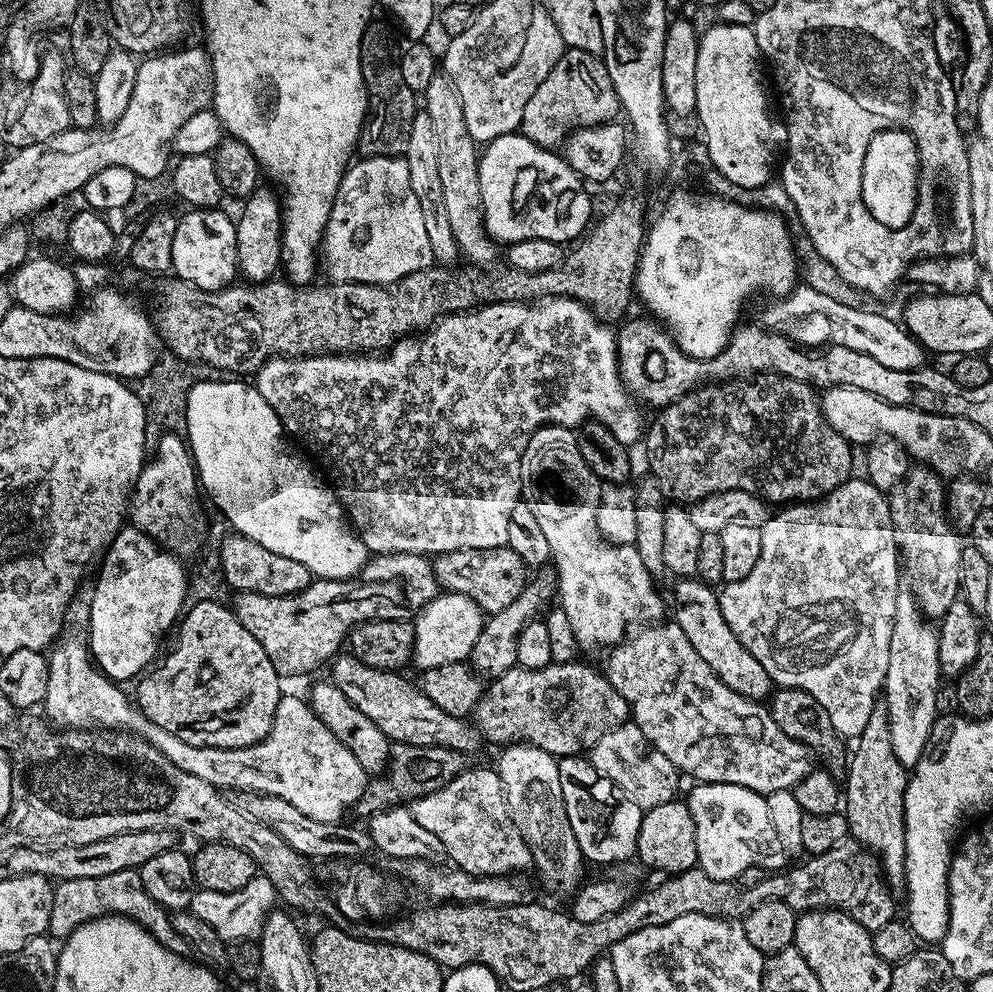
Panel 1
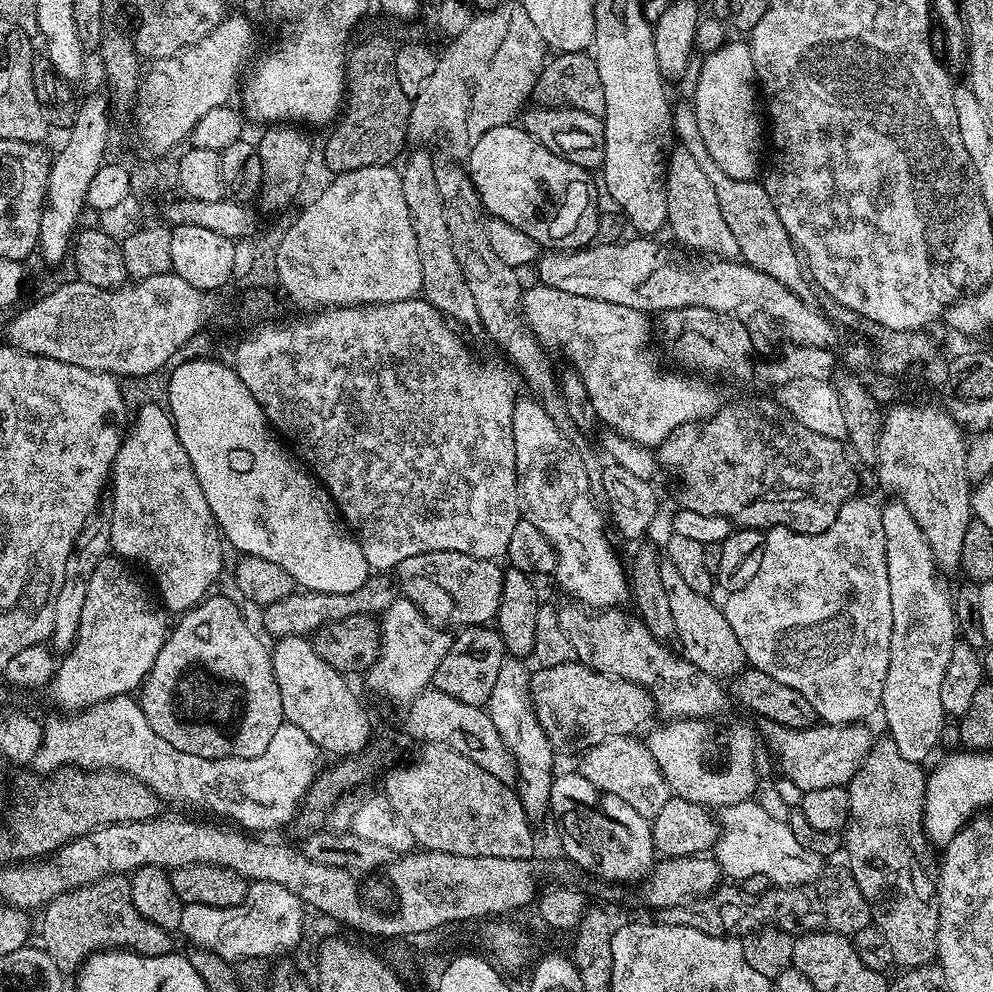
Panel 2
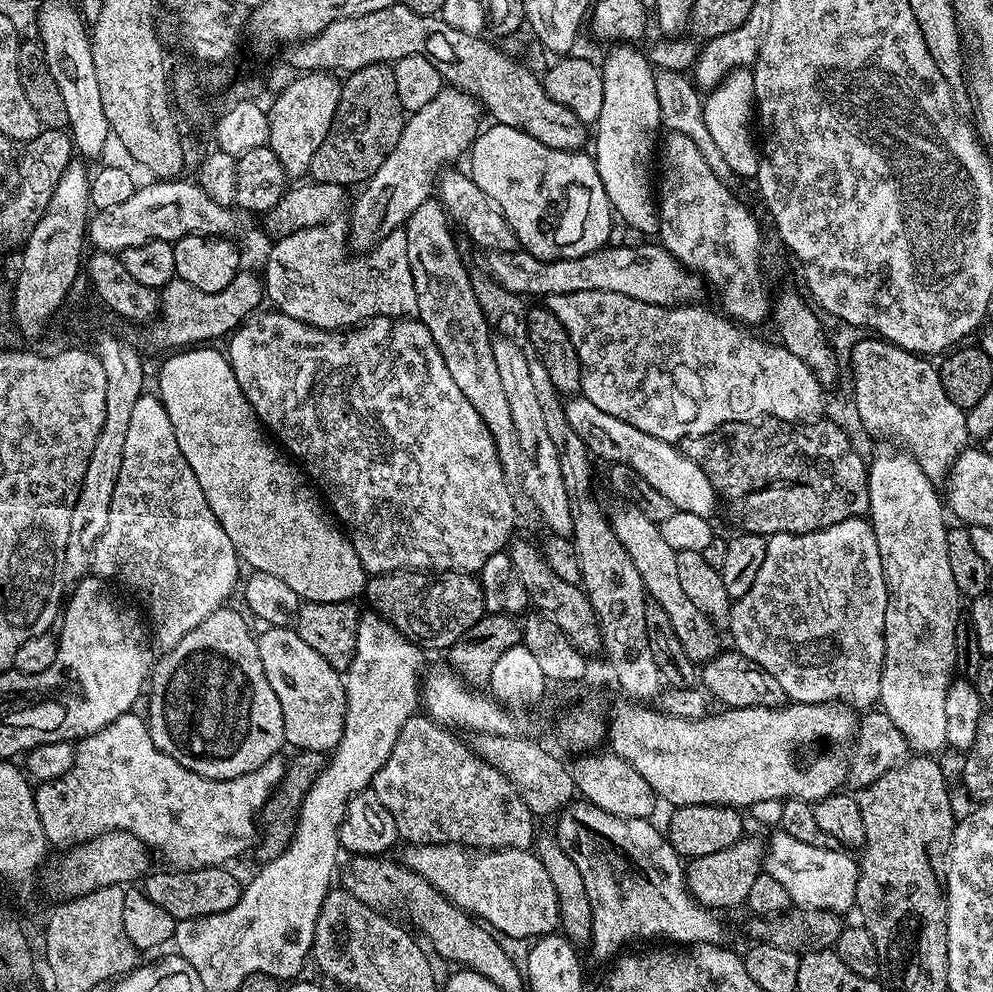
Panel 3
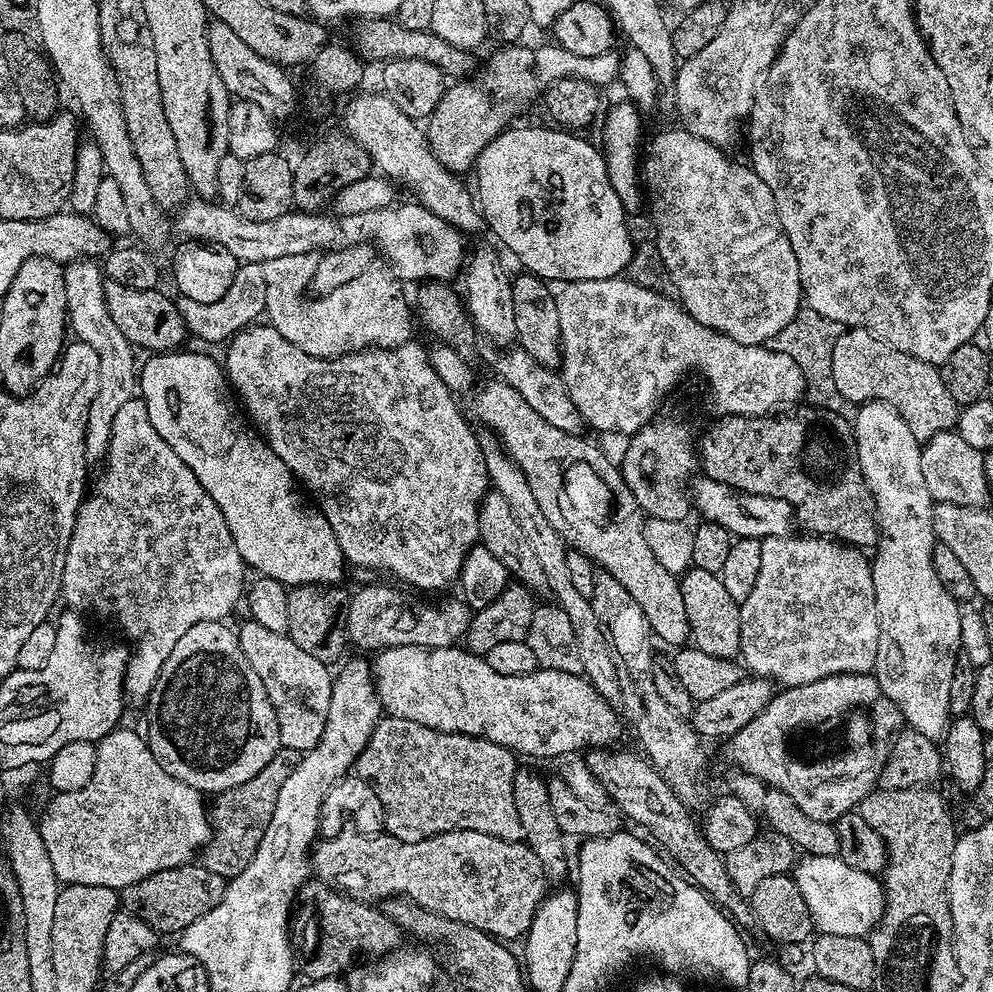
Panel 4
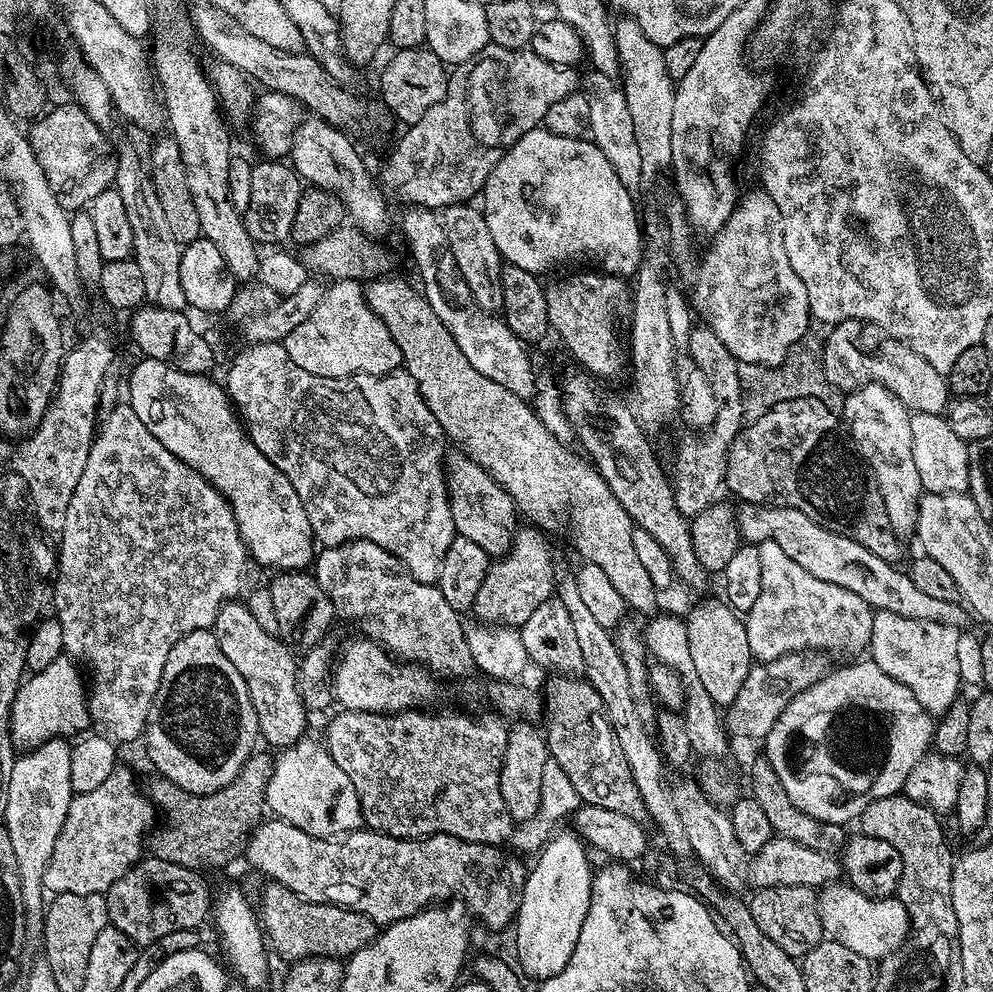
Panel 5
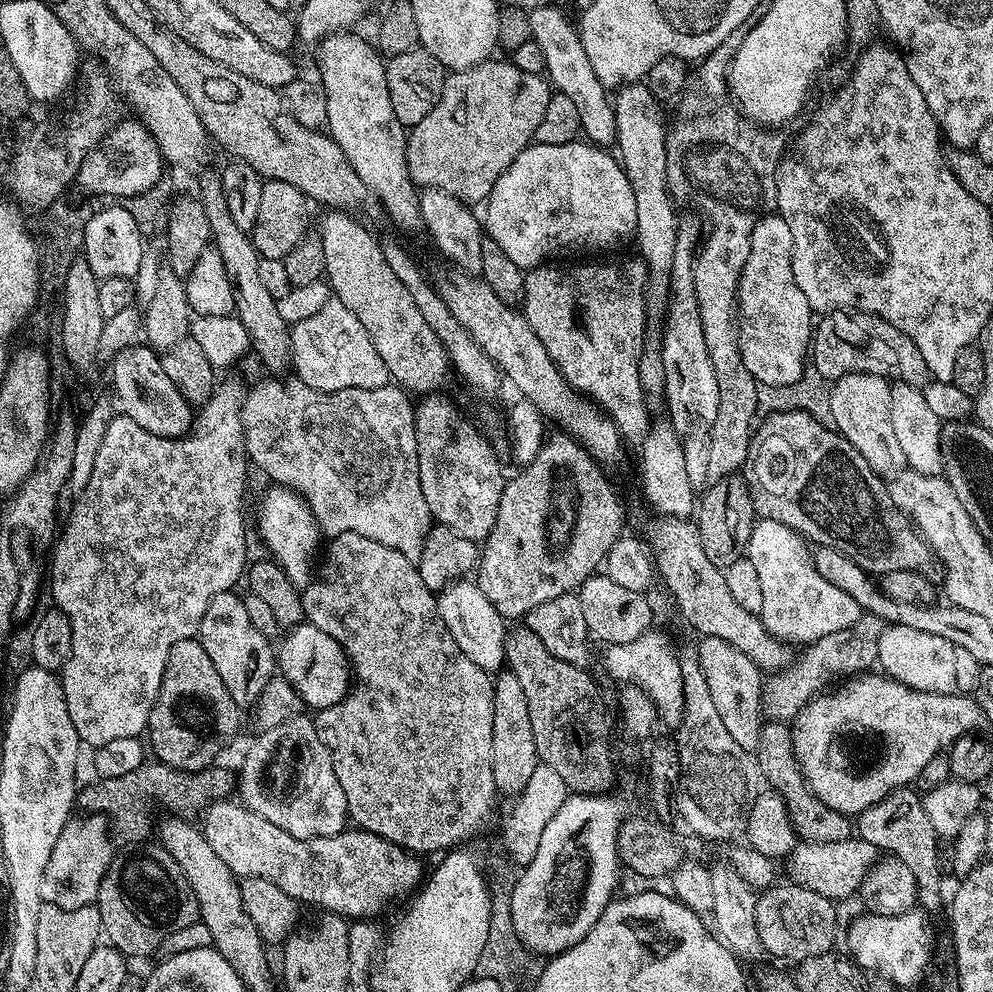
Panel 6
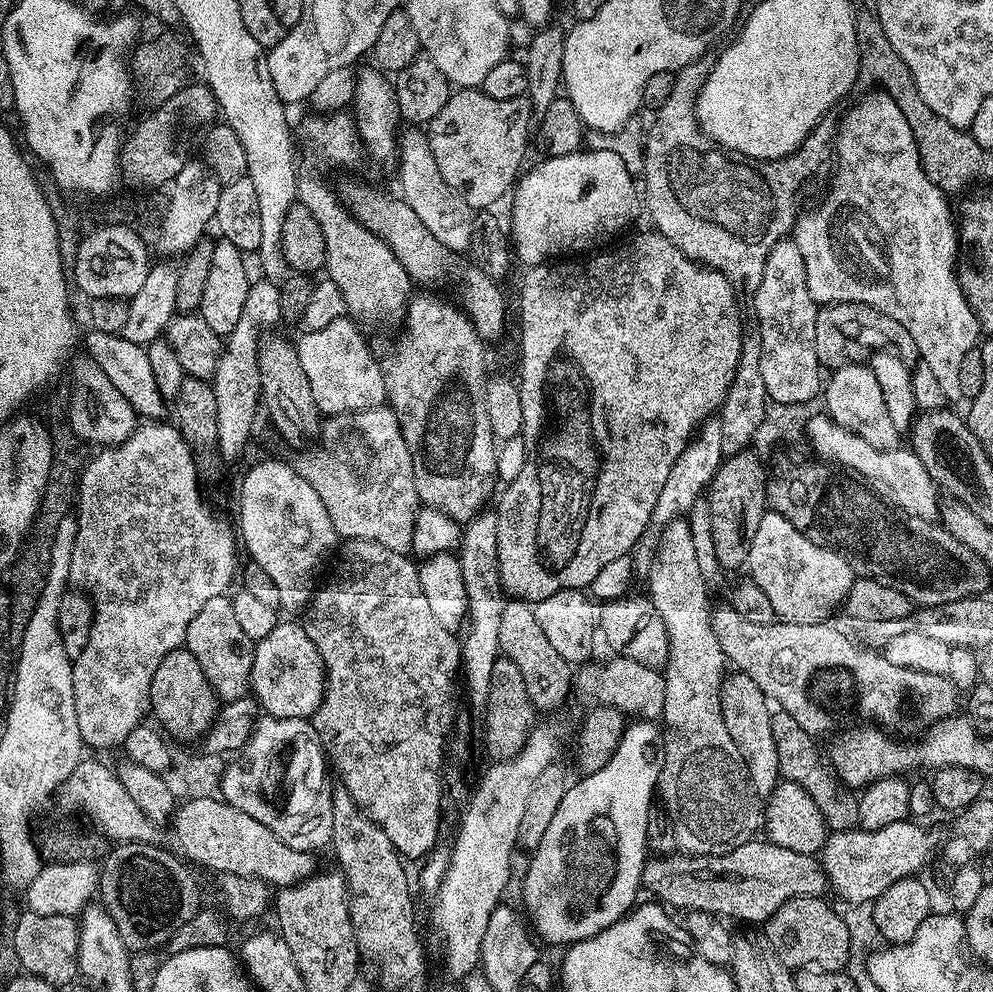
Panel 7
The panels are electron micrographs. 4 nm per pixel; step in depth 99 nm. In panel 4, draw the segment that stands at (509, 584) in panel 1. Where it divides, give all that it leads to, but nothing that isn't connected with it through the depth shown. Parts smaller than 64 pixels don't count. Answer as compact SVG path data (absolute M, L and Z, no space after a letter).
M368 584L351 593L347 603L344 628L345 630L347 628L351 640L356 645L370 652L408 645L423 648L453 647L467 635L472 617L472 610L463 599L454 598L413 611L405 608L396 589L386 584Z

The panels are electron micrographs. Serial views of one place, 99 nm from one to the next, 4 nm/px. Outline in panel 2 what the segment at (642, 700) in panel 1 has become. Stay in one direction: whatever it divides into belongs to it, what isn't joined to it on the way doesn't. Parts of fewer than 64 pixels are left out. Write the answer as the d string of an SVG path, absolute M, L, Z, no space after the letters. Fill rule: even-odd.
M567 602L560 604L558 611L562 630L570 637L570 642L576 651L576 660L585 664L587 668L593 668L595 672L605 672L608 676L615 676L617 680L629 680L640 684L653 698L655 711L668 720L706 720L719 717L719 712L730 703L729 693L719 679L691 664L679 651L668 649L665 641L658 639L648 627L640 621L637 615L628 618L624 610L593 610L579 602ZM765 723L768 744L784 771L784 776L800 788L801 793L822 790L822 786L846 786L854 778L858 766L866 758L874 743L874 735L867 723L826 724L817 723L811 728L790 729L774 723Z

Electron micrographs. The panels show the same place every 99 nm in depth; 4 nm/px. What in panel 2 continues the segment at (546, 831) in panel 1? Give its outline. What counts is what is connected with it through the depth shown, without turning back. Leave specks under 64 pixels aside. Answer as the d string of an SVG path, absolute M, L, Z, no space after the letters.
M520 658L505 659L502 670L498 670L498 682L494 686L494 694L490 694L486 711L494 726L498 726L502 742L506 742L510 754L516 759L516 767L522 773L518 795L529 821L536 822L539 816L547 817L552 806L550 790L554 779L554 749L536 717L536 710L530 699L530 668L524 664L527 663Z

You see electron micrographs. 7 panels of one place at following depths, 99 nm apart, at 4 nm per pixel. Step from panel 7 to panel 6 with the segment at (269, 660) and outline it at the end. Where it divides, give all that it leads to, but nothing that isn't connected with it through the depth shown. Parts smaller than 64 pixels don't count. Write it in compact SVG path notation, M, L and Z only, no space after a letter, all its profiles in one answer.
M307 622L295 625L289 632L292 633L279 641L280 648L278 644L279 675L281 672L293 684L291 687L295 695L305 705L308 703L312 710L329 708L339 700L343 700L350 691L350 681L354 676L344 647L334 638L330 638L330 634L318 630L318 626Z

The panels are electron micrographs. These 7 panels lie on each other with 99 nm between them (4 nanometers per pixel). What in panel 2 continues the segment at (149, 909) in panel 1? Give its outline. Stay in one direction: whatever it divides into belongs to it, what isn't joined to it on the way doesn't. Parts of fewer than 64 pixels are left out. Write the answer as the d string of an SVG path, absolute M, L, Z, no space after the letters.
M106 875L93 884L82 885L81 888L72 889L54 897L52 901L42 909L44 917L40 920L40 936L44 951L54 958L54 962L65 974L79 973L83 963L93 952L107 950L109 948L122 948L129 952L137 952L143 956L166 956L173 951L173 933L168 932L162 926L154 926L134 906L130 898L131 879L127 875Z

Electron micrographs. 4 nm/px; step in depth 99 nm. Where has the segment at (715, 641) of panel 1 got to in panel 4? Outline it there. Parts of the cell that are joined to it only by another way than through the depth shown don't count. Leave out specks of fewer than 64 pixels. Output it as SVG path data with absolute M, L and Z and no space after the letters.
M492 378L477 394L476 416L488 427L485 429L495 433L509 458L520 467L522 474L526 474L526 482L530 482L530 490L534 490L534 498L537 499L538 506L542 506L542 514L546 514L546 522L554 526L564 543L589 556L607 575L613 576L618 582L622 582L622 586L626 586L626 590L630 590L634 602L642 606L642 614L646 614L646 622L652 628L653 637L657 641L665 640L668 644L676 644L675 646L687 645L690 633L680 581L670 574L670 570L666 570L666 566L662 566L662 562L658 562L658 558L654 558L654 550L650 550L650 546L646 544L646 517L641 512L634 494L630 494L630 486L626 486L614 460L598 445L584 440L583 435L566 434L566 430L550 426L550 422L546 422L542 414L526 406L526 398L522 398L518 390L514 390L499 378Z

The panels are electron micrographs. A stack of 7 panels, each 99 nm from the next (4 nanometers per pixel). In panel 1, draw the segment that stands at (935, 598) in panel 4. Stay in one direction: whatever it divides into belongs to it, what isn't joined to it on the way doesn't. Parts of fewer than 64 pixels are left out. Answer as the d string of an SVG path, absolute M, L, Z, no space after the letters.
M901 590L894 612L894 630L890 634L890 666L886 666L882 699L888 703L890 743L894 746L894 754L898 754L898 762L909 770L922 758L938 715L936 699L940 696L942 677L936 634L937 629L926 622L916 605L915 596L911 591Z

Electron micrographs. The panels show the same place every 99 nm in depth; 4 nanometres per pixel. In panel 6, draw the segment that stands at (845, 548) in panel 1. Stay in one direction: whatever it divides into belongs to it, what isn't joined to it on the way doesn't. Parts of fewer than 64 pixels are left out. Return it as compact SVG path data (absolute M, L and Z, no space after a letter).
M757 519L746 537L746 545L748 544L746 559L754 562L760 585L762 585L762 610L758 614L760 625L773 641L785 640L788 644L805 646L811 644L813 640L822 638L823 635L854 626L862 615L862 609L858 601L848 596L838 586L834 586L816 569L810 554L808 556L798 539L800 538L797 533L785 526L781 520Z

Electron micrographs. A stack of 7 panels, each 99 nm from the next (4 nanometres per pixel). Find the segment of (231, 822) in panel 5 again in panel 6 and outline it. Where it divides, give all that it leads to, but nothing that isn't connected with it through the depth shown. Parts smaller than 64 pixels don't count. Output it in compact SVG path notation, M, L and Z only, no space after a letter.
M148 760L127 774L105 776L93 781L94 800L98 802L98 814L106 815L109 821L109 833L113 843L119 847L138 848L156 830L154 806L160 804L173 815L196 818L207 811L210 802L225 801L237 789L238 778L235 771L215 764L202 771L178 771L157 760Z

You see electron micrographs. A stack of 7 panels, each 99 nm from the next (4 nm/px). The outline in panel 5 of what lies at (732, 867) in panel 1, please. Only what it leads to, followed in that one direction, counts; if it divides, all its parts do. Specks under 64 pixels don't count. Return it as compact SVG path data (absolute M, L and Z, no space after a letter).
M833 882L819 889L816 904L823 935L842 942L842 946L854 950L854 954L862 954L862 958L873 962L898 950L910 935L906 906L902 906L898 898L872 900L847 882Z

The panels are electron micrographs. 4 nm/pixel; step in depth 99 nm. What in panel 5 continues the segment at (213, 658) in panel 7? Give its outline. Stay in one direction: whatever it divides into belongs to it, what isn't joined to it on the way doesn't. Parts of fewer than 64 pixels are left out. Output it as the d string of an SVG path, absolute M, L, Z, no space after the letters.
M244 602L223 604L216 615L214 631L218 646L222 646L222 654L226 654L230 662L234 662L235 669L246 682L250 702L258 714L263 743L273 744L276 750L283 750L305 739L304 727L308 724L310 712L300 696L298 660L296 656L292 657L293 649L279 635L262 630Z

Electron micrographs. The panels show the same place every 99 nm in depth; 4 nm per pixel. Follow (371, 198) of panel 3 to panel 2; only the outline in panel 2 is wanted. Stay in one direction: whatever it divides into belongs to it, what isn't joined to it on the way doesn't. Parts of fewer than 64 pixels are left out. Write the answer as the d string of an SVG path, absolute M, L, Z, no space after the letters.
M501 2L489 11L473 15L470 26L466 26L462 34L451 37L447 43L448 49L439 53L430 82L422 86L412 101L408 134L413 141L432 140L441 132L449 150L456 155L453 157L466 158L482 134L503 124L513 123L521 115L525 104L535 93L540 71L546 63L546 45L542 34L538 34L538 26L530 22L530 14L526 14L520 2Z

